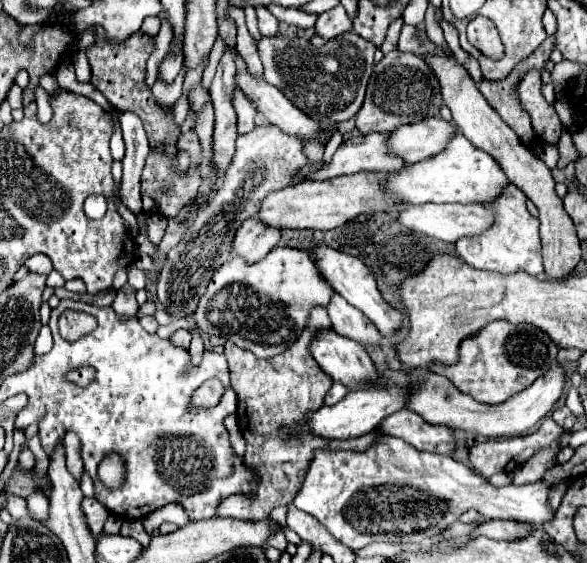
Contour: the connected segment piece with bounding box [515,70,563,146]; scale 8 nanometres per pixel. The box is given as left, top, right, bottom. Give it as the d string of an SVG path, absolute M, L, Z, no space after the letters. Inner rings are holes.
M529 70L519 82L517 82L517 100L521 108L531 116L533 132L539 140L555 146L563 124L555 112L555 108L543 98L541 94L541 76L537 70Z

